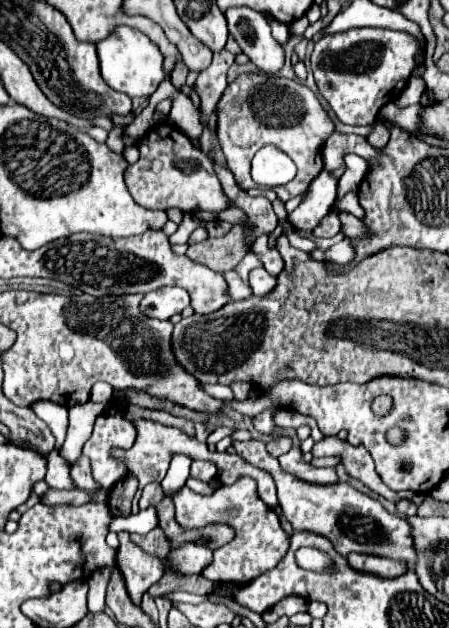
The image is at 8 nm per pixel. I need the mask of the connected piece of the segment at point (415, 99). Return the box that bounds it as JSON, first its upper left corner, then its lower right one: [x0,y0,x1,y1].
[396,78,426,108]

